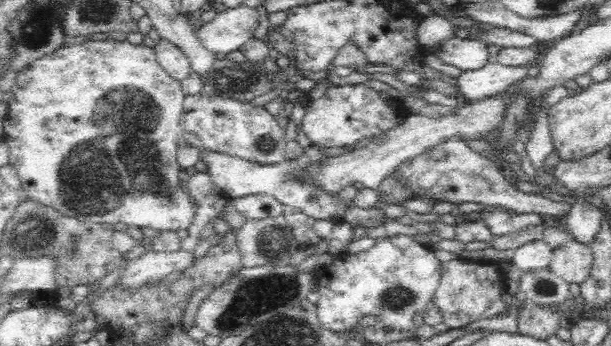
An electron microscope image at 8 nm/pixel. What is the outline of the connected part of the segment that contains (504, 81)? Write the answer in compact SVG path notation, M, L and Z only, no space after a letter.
M488 61L483 67L479 69L472 69L469 71L462 72L457 77L457 87L459 92L457 97L461 96L463 99L467 99L467 103L476 102L495 94L505 93L515 87L515 83L521 81L527 76L527 66L507 66L501 65L497 61Z

